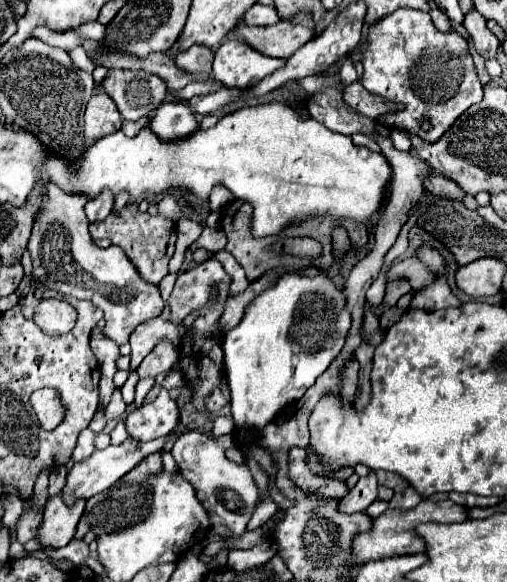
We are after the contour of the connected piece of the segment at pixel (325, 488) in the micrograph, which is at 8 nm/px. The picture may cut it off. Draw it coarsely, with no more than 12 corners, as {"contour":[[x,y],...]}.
{"contour":[[290,449],[288,473],[314,497],[344,497],[346,483],[308,471],[306,451]]}

